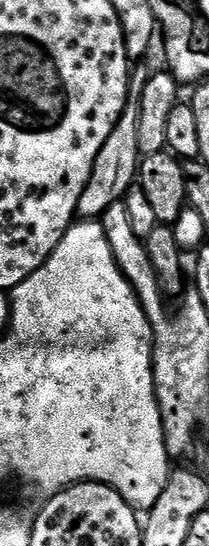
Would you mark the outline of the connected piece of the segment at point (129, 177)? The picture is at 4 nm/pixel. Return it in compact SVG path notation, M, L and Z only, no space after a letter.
M140 68L131 73L128 81L128 104L122 110L114 130L110 130L110 138L98 150L98 158L94 158L94 170L90 170L90 182L86 182L86 190L82 190L82 198L78 198L78 213L84 218L100 218L110 206L121 203L132 184L137 183L141 155L138 150L138 118L140 117L140 99L142 90L146 90L149 69Z

